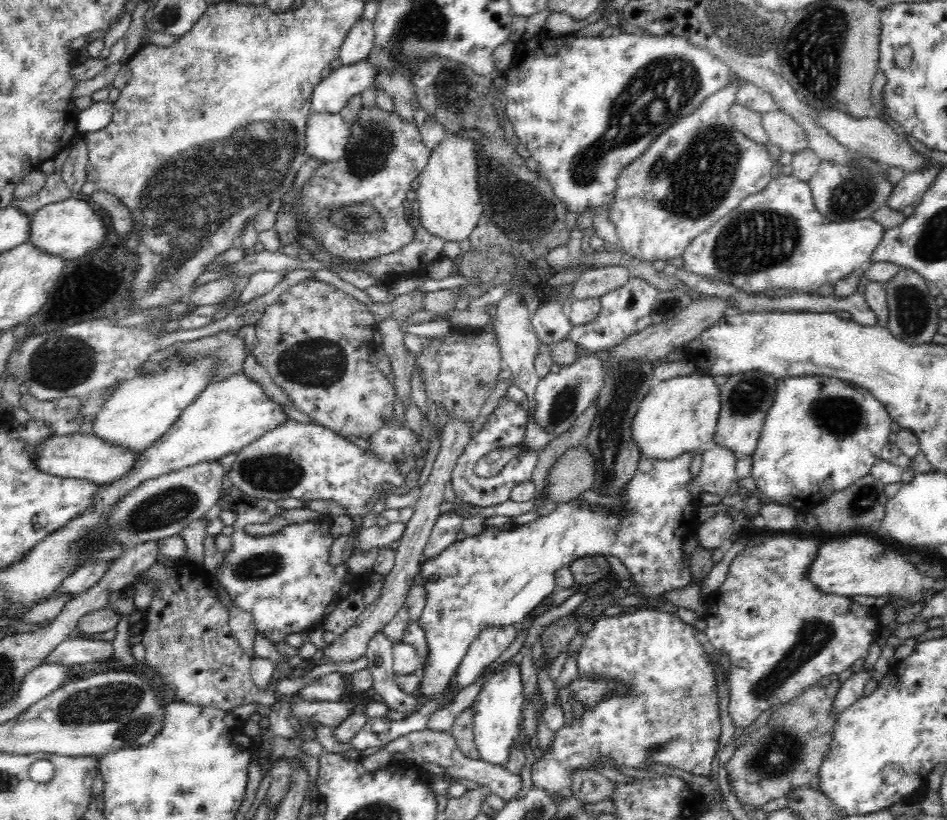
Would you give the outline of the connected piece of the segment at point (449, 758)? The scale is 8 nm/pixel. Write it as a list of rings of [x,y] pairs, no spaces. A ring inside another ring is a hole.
[[[424,729],[418,732],[396,738],[393,742],[383,742],[382,748],[386,749],[392,754],[400,752],[403,754],[408,764],[420,766],[424,762],[436,763],[444,768],[444,772],[450,777],[463,781],[471,785],[482,785],[486,787],[489,792],[498,794],[506,802],[513,799],[521,788],[520,775],[512,774],[507,768],[490,764],[482,759],[471,759],[464,754],[457,747],[457,743],[451,736],[450,730],[444,732],[437,732],[435,730]]]

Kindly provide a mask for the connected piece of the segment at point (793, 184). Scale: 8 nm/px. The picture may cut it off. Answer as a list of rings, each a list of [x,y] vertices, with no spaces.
[[[782,173],[772,178],[766,188],[747,196],[732,212],[693,238],[682,254],[682,269],[694,275],[732,284],[746,294],[763,294],[767,287],[810,294],[824,285],[835,284],[870,261],[884,231],[884,227],[874,221],[872,216],[858,220],[830,221],[814,207],[810,185],[798,180],[793,174]]]

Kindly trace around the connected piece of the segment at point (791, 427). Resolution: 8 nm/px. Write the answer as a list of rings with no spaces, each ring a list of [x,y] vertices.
[[[826,376],[779,378],[772,406],[752,454],[752,477],[757,489],[774,504],[806,511],[871,474],[874,464],[881,460],[882,448],[889,442],[890,424],[892,419],[884,405],[862,387]]]

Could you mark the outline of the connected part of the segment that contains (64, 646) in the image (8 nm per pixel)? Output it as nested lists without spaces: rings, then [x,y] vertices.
[[[71,637],[64,639],[54,647],[44,658],[46,664],[86,664],[86,662],[110,662],[114,660],[112,641],[97,641],[96,639],[79,639]]]

